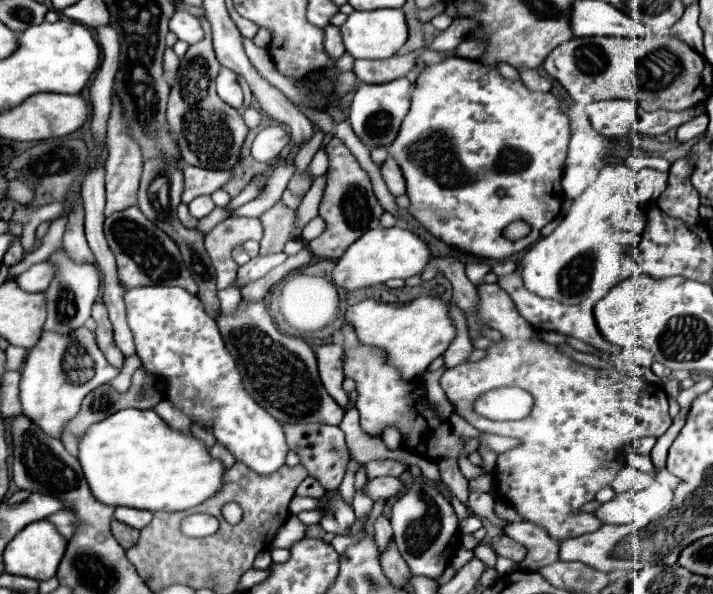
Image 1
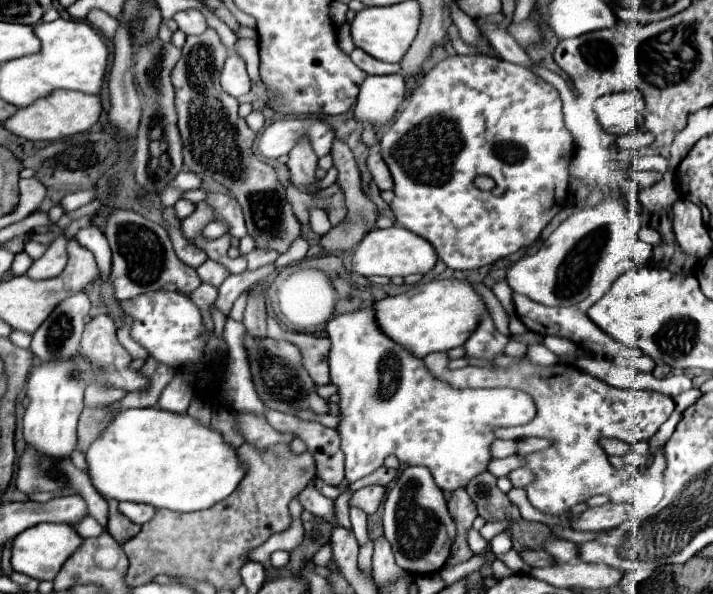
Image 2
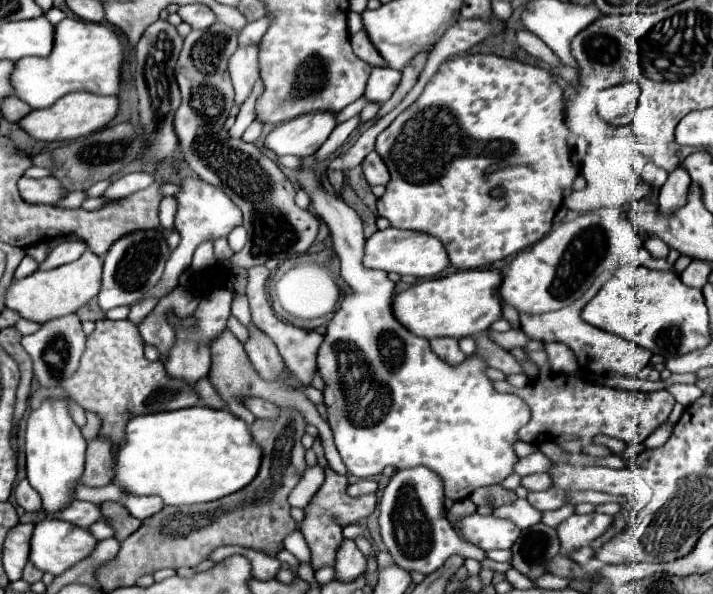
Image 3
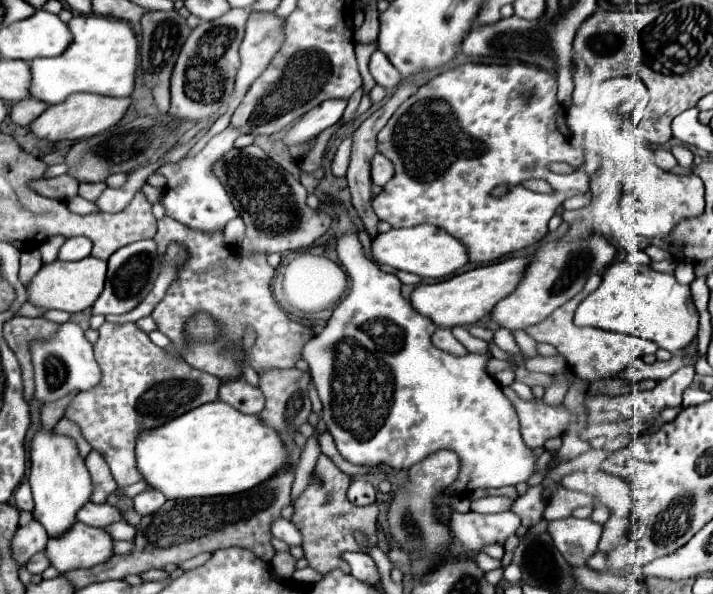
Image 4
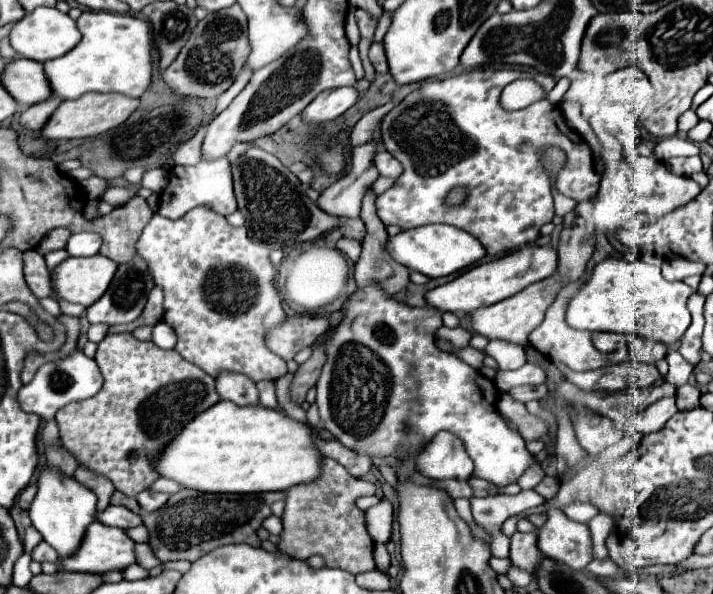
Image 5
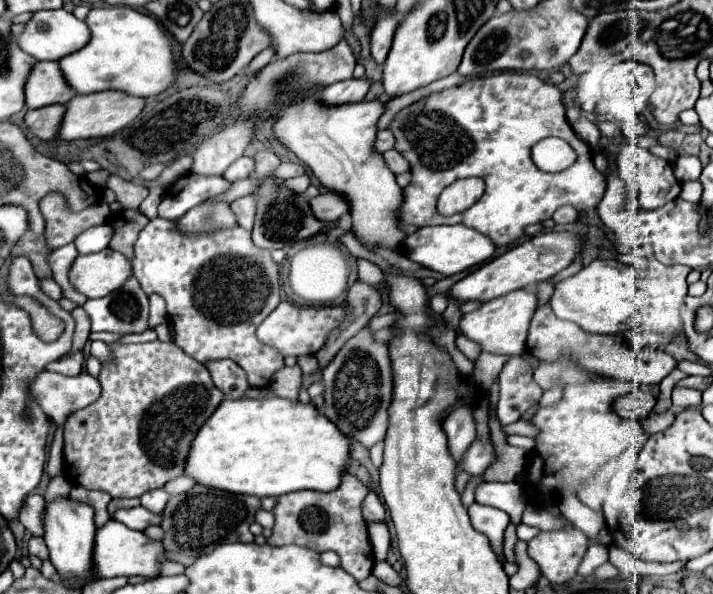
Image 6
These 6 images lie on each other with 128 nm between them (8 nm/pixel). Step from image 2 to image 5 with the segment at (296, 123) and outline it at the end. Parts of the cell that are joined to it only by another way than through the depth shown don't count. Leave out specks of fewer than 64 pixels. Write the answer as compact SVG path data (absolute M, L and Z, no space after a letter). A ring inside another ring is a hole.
M356 86L352 88L334 88L328 92L322 92L304 108L304 120L308 124L322 124L328 120L334 120L336 116L344 114L354 102L358 100L358 90Z

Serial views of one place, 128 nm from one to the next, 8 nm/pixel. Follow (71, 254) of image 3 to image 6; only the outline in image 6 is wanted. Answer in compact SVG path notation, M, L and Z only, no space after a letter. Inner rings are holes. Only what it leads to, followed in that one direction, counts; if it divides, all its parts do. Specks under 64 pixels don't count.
M100 224L100 226L92 226L86 232L82 232L74 240L74 244L76 244L80 254L92 254L92 252L104 250L110 240L112 240L112 226L110 224Z

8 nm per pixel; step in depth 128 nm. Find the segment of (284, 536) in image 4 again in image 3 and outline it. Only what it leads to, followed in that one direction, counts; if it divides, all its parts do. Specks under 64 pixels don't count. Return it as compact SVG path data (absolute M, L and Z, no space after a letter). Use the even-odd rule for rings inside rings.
M294 530L284 538L284 548L288 552L292 552L300 562L310 562L310 550L308 550L306 540L300 530Z

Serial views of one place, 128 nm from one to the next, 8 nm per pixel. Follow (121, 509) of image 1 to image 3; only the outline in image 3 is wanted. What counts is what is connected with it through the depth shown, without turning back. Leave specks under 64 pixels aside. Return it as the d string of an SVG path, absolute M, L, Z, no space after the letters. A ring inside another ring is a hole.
M124 496L122 502L132 512L132 516L136 516L138 520L154 516L164 506L158 496Z

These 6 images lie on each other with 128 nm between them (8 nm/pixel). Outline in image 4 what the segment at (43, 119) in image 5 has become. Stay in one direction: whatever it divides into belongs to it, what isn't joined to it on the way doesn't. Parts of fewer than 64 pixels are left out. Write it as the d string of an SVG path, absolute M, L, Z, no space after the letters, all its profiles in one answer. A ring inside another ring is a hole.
M28 98L28 100L20 100L12 106L12 112L10 112L10 118L14 124L20 124L20 126L30 126L32 120L36 120L48 106L42 104L40 100L36 98Z

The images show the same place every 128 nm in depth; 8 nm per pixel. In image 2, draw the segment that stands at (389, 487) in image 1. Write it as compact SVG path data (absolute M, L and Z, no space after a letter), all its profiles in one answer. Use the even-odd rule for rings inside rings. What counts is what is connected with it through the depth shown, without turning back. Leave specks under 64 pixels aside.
M366 486L352 494L352 498L348 500L348 506L356 506L356 508L364 510L366 514L374 514L378 510L384 494L386 494L384 486Z

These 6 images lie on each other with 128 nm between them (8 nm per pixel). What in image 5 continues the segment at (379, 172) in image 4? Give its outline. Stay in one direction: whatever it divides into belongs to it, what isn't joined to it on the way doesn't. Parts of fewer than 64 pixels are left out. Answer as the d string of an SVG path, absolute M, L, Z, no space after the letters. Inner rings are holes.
M386 150L376 154L376 168L380 172L380 176L390 176L390 178L398 178L402 174L402 164Z

